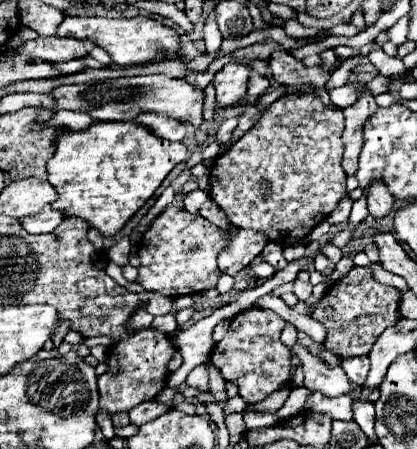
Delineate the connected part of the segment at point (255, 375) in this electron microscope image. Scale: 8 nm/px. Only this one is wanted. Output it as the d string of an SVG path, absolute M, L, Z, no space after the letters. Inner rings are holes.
M251 307L235 315L227 335L213 347L209 361L221 371L225 381L237 383L245 403L257 403L291 383L291 353L281 343L285 321L273 311Z

